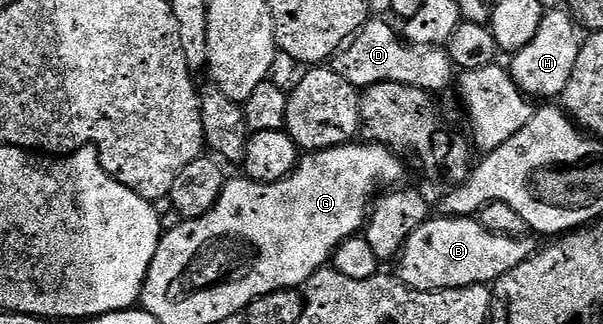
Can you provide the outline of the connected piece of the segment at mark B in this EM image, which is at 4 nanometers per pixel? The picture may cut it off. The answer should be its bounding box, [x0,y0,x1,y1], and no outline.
[399,217,534,292]

